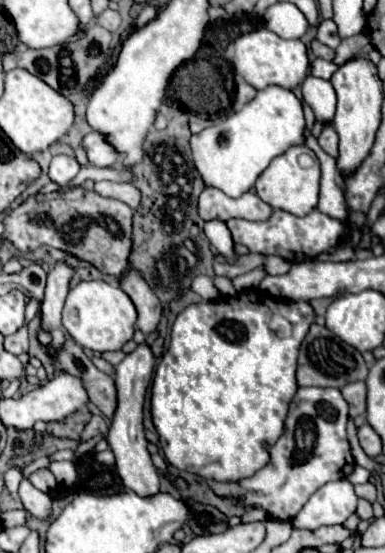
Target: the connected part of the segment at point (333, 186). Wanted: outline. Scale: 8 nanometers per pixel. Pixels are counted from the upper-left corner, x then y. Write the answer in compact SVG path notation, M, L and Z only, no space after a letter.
M305 127L303 131L305 137L305 145L309 149L315 151L315 155L319 157L321 163L321 193L319 193L319 205L317 209L327 213L329 217L347 221L349 218L349 211L343 199L343 187L341 187L341 177L339 177L339 169L333 157L329 157L317 143L317 139L311 135L311 131Z

